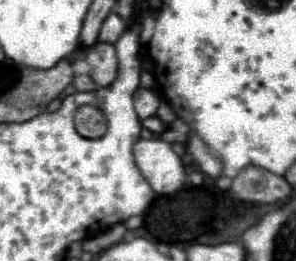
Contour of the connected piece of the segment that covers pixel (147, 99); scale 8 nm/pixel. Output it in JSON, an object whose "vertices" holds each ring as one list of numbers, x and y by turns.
{"vertices":[[140,87,140,89,134,93,134,105,136,105,138,117,140,117,140,119,148,119,148,117,156,115,158,105,160,105,160,97,158,97,158,93]]}

